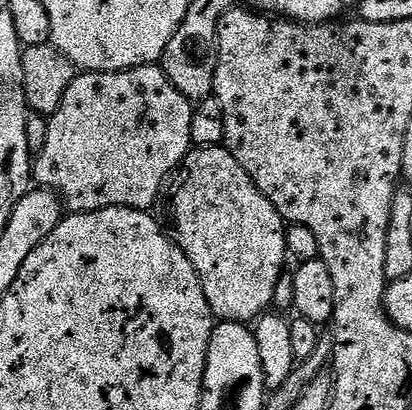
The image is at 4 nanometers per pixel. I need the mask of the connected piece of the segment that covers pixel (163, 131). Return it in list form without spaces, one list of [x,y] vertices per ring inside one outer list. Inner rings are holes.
[[[158,64],[116,73],[80,72],[75,81],[69,83],[61,107],[57,107],[47,122],[45,147],[33,157],[34,184],[50,189],[71,213],[92,213],[102,209],[150,210],[158,202],[171,172],[193,148],[192,112],[192,102],[173,87]]]

